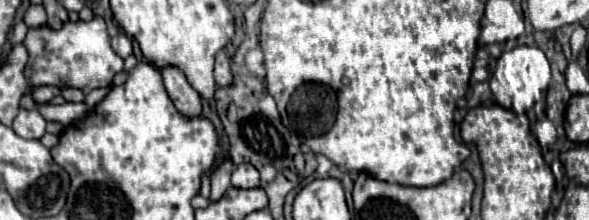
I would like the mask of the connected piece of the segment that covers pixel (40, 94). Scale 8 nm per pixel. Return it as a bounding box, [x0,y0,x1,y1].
[34,85,60,103]

